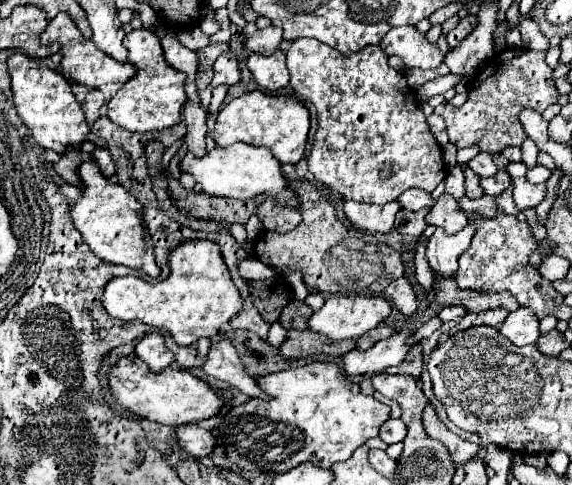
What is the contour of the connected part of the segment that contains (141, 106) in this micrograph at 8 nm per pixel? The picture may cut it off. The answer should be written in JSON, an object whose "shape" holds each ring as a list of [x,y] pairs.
{"shape":[[[135,29],[125,39],[123,45],[129,51],[129,63],[137,69],[135,77],[129,79],[107,103],[107,117],[129,131],[161,131],[165,127],[173,127],[181,121],[181,107],[185,105],[185,75],[175,71],[163,57],[159,37],[147,29]]]}

